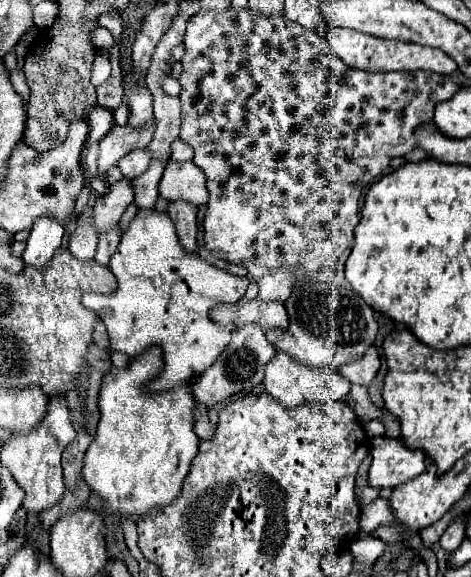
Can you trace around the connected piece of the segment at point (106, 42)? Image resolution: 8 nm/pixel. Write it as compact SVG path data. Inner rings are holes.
M95 27L91 31L91 41L93 41L93 45L97 49L107 49L113 44L113 35L107 29L103 29L103 27Z

